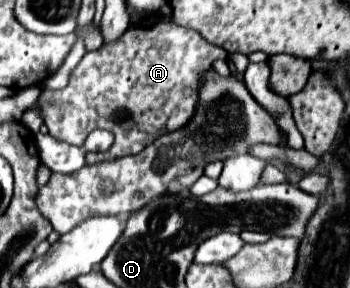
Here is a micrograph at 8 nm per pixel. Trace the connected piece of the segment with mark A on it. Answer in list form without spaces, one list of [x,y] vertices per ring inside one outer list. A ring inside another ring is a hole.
[[[158,22],[152,28],[130,26],[126,34],[112,42],[104,44],[94,52],[86,52],[80,64],[70,74],[70,82],[62,90],[46,90],[38,98],[38,106],[44,114],[44,124],[50,128],[50,136],[56,140],[82,146],[86,136],[96,130],[110,130],[114,134],[114,144],[108,152],[88,152],[86,164],[100,164],[106,160],[118,160],[122,156],[132,156],[150,146],[160,134],[178,130],[184,126],[188,118],[192,118],[192,110],[196,106],[196,90],[200,86],[200,74],[212,68],[214,60],[226,60],[226,50],[206,42],[196,30],[180,28],[174,22]]]

